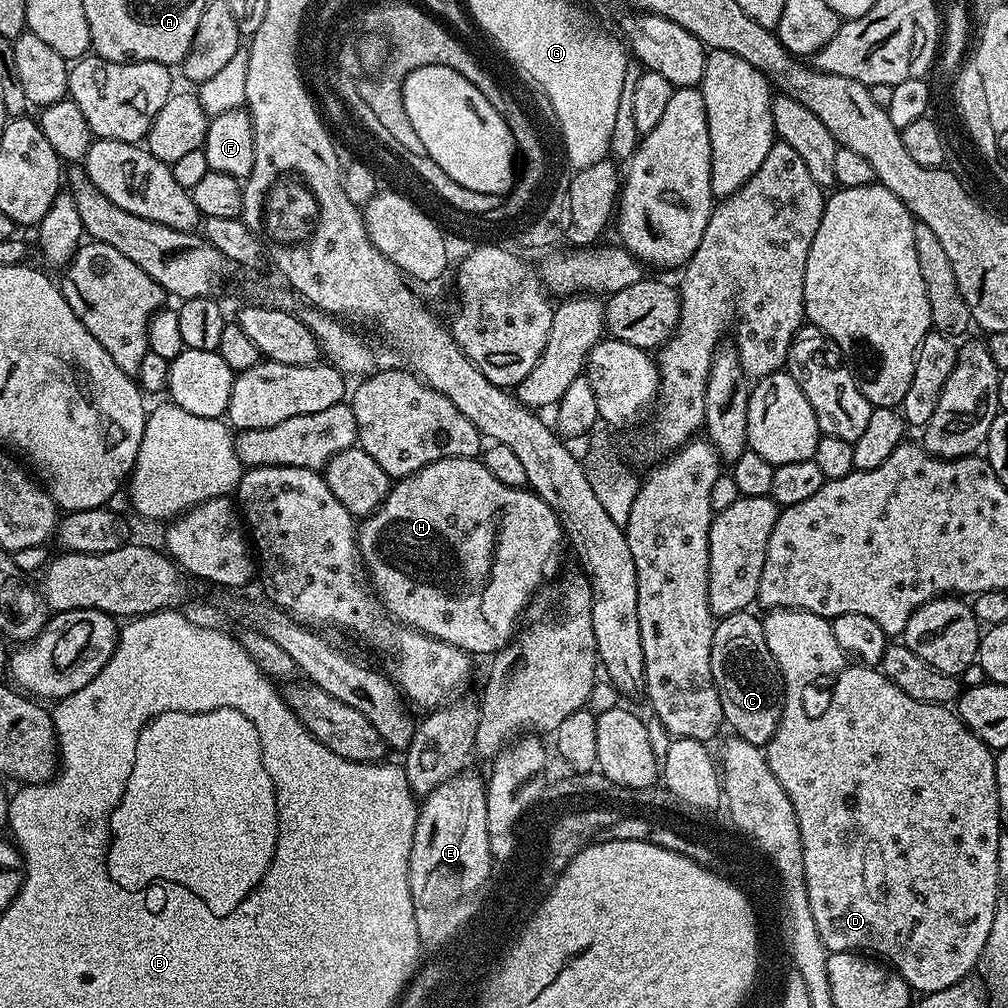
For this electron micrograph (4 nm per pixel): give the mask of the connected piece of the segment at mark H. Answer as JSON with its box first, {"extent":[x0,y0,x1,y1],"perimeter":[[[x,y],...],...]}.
{"extent":[358,456,566,657],"perimeter":[[[463,456],[462,458],[442,458],[438,462],[430,462],[420,472],[409,476],[401,476],[388,489],[387,498],[381,502],[369,516],[363,517],[358,524],[358,543],[362,567],[370,581],[370,587],[377,599],[384,605],[384,611],[393,620],[404,625],[405,628],[414,628],[416,631],[434,637],[447,644],[458,646],[462,651],[475,654],[477,657],[491,657],[493,654],[507,648],[513,636],[518,631],[518,625],[525,615],[528,601],[536,595],[545,579],[544,571],[552,560],[552,555],[565,543],[566,537],[560,520],[541,496],[527,487],[515,488],[506,486],[486,470],[483,459]]]}

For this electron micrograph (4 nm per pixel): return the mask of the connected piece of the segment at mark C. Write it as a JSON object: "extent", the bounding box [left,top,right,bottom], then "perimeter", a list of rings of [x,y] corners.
{"extent":[710,610,784,746],"perimeter":[[[752,610],[735,612],[715,625],[710,666],[727,727],[732,727],[741,740],[767,746],[780,725],[784,693],[770,646],[766,646],[763,619],[754,613]]]}

